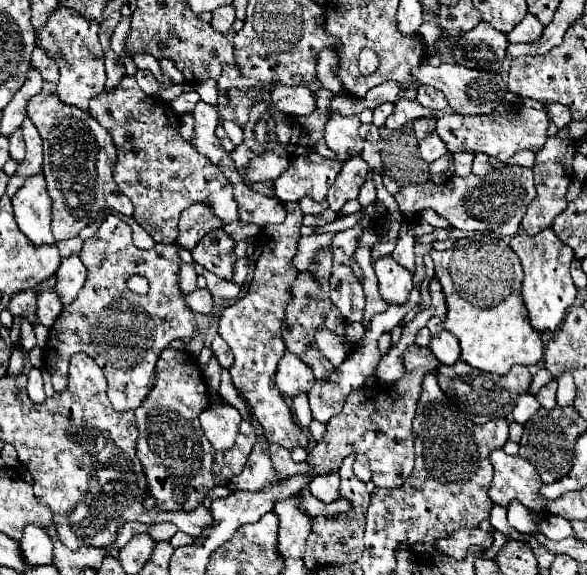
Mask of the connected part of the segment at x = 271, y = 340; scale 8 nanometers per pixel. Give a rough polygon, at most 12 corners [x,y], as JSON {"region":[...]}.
{"region":[[302,212],[260,234],[250,290],[220,314],[230,376],[264,436],[308,438],[274,384]]}

